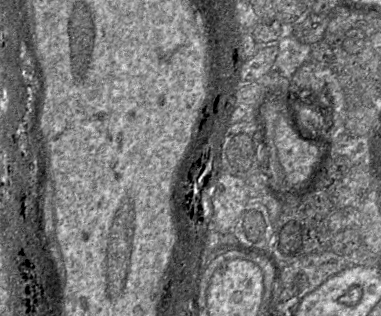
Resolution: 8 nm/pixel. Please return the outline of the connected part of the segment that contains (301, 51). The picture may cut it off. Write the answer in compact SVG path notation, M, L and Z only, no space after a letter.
M292 33L285 34L278 40L278 55L272 71L278 71L285 78L291 78L298 68L311 59L312 45L300 42Z

